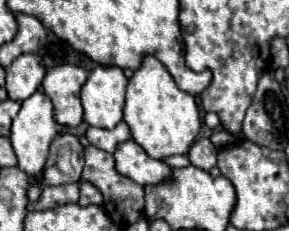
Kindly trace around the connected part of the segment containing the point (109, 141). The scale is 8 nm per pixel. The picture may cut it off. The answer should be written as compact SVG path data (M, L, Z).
M121 121L115 129L97 129L97 127L89 127L87 133L85 133L85 137L89 139L91 145L95 145L95 147L107 151L107 153L113 153L115 147L117 147L117 143L127 141L127 139L131 137L131 133L129 133L127 123Z

